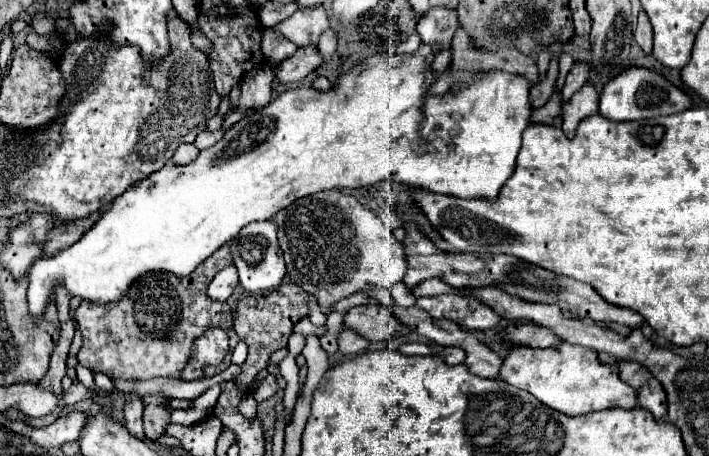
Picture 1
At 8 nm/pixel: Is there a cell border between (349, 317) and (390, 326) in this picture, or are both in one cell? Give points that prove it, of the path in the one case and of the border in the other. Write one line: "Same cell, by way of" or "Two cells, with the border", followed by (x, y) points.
Same cell, by way of (387, 331)

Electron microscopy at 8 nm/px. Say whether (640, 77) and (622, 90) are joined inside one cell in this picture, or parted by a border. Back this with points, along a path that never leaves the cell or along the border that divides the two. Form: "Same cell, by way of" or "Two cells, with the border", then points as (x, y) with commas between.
Same cell, by way of (631, 84)

